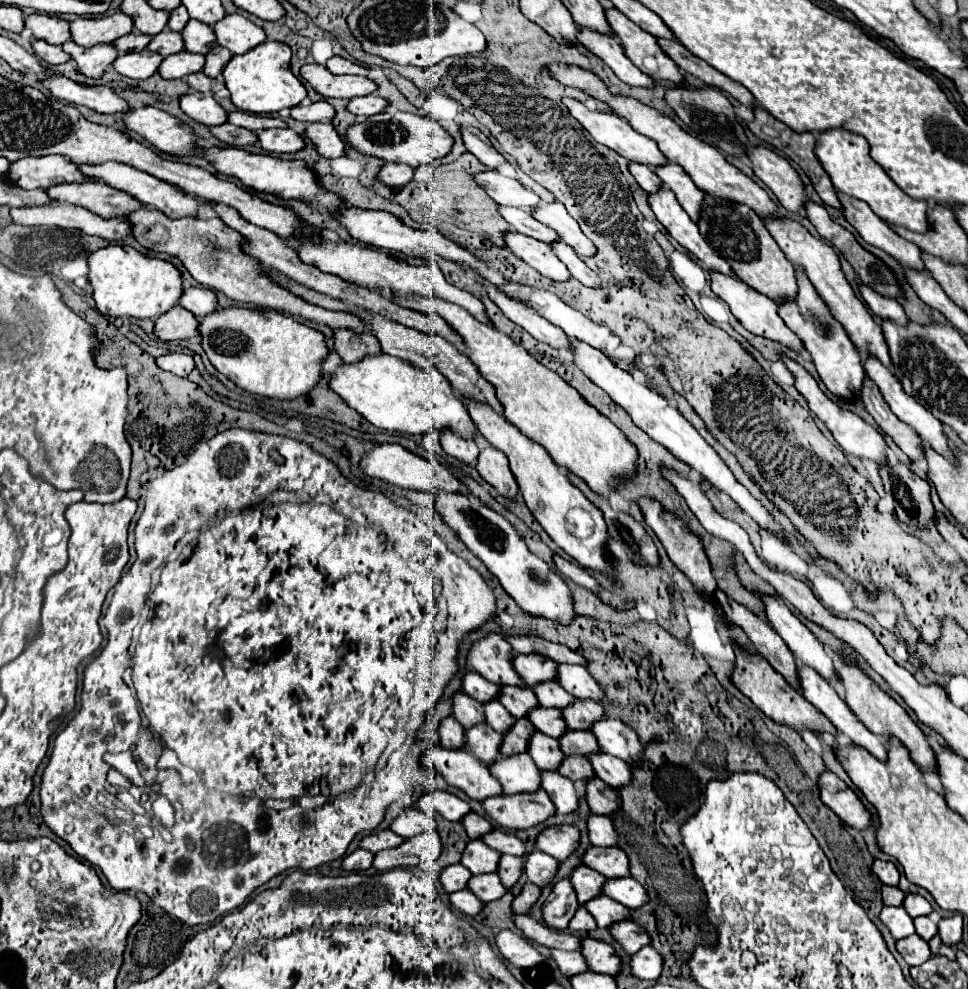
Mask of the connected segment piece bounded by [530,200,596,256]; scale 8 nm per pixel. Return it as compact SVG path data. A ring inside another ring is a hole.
M558 200L548 202L548 204L540 202L540 206L534 206L530 214L538 222L556 230L556 234L560 234L560 240L572 246L578 256L592 256L596 252L594 244L584 236L578 222L568 214L566 206L562 206Z

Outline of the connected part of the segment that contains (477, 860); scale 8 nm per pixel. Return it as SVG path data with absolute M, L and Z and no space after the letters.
M472 840L472 842L468 842L460 862L472 874L486 874L486 872L496 872L498 858L500 858L500 852L488 848L482 840Z

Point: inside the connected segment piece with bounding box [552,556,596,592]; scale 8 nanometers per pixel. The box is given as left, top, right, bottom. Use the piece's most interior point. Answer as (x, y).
(576, 573)

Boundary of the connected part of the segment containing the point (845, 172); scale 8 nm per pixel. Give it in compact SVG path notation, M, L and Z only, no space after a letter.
M840 128L822 132L816 142L816 156L832 178L836 190L864 200L874 210L874 214L878 214L888 224L904 226L914 232L928 232L928 204L924 200L910 198L906 192L900 190L896 182L892 182L892 178L870 158L868 142L862 136Z

